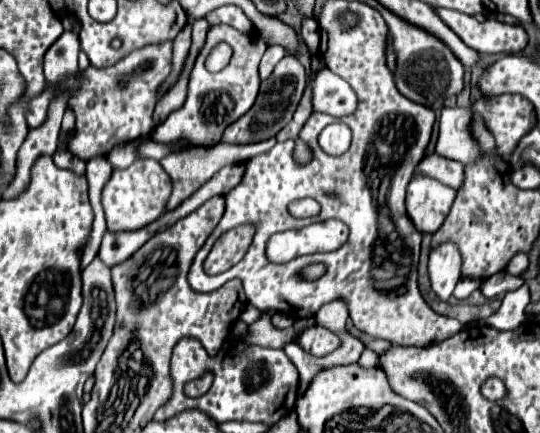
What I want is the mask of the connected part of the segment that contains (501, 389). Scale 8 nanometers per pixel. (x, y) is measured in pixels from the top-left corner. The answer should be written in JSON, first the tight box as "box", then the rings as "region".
{"box":[482,378,506,402],"region":[[[488,378],[484,384],[482,384],[482,396],[486,400],[492,400],[492,402],[498,402],[506,396],[506,386],[502,380],[498,378]]]}

